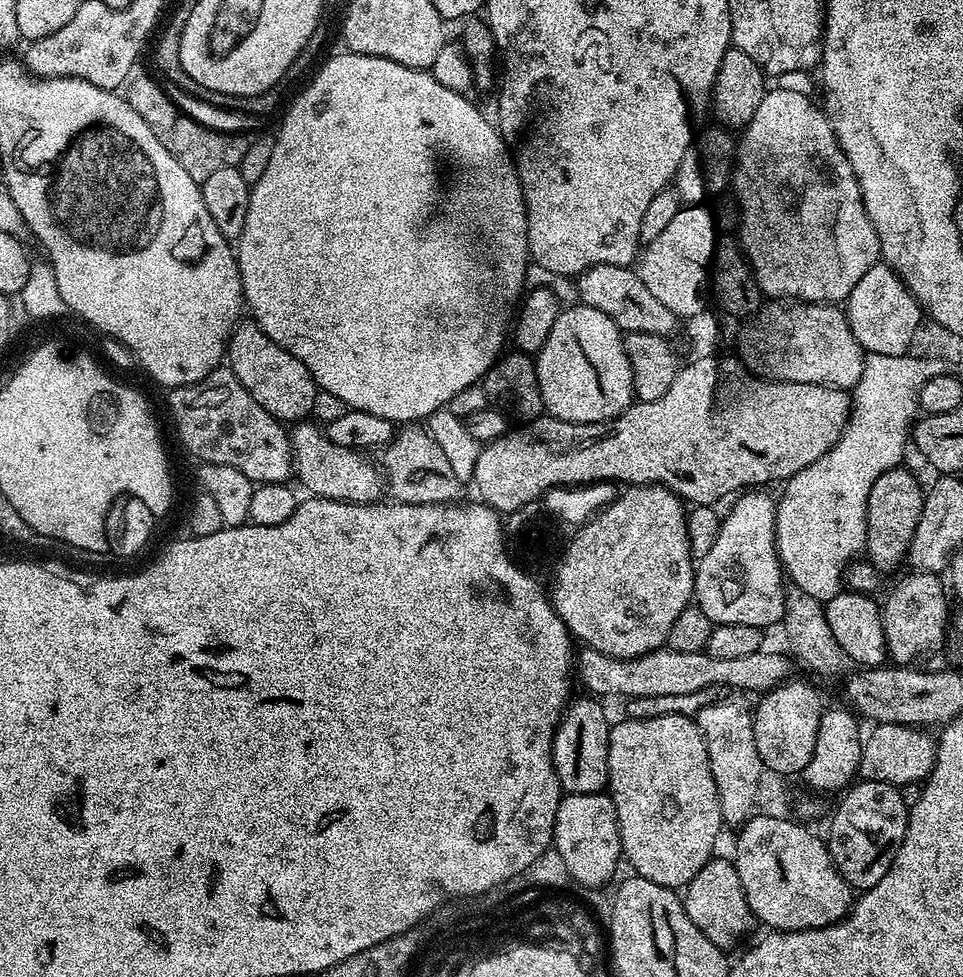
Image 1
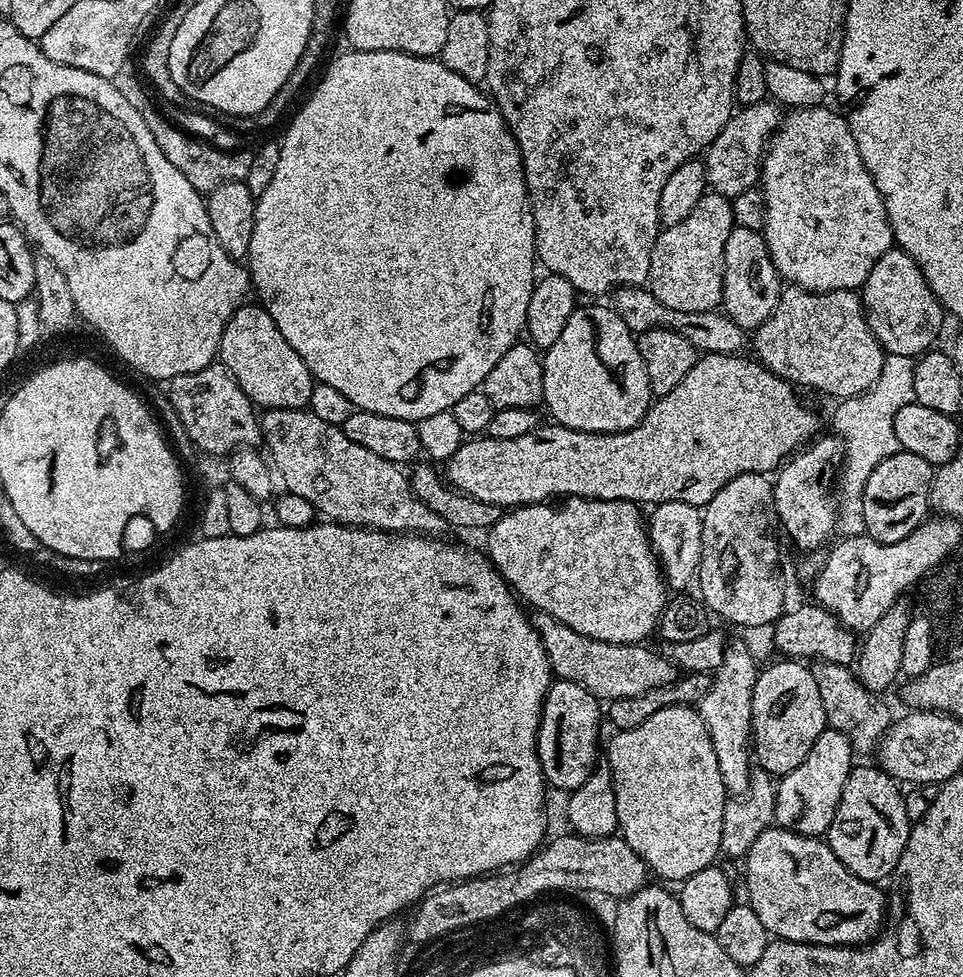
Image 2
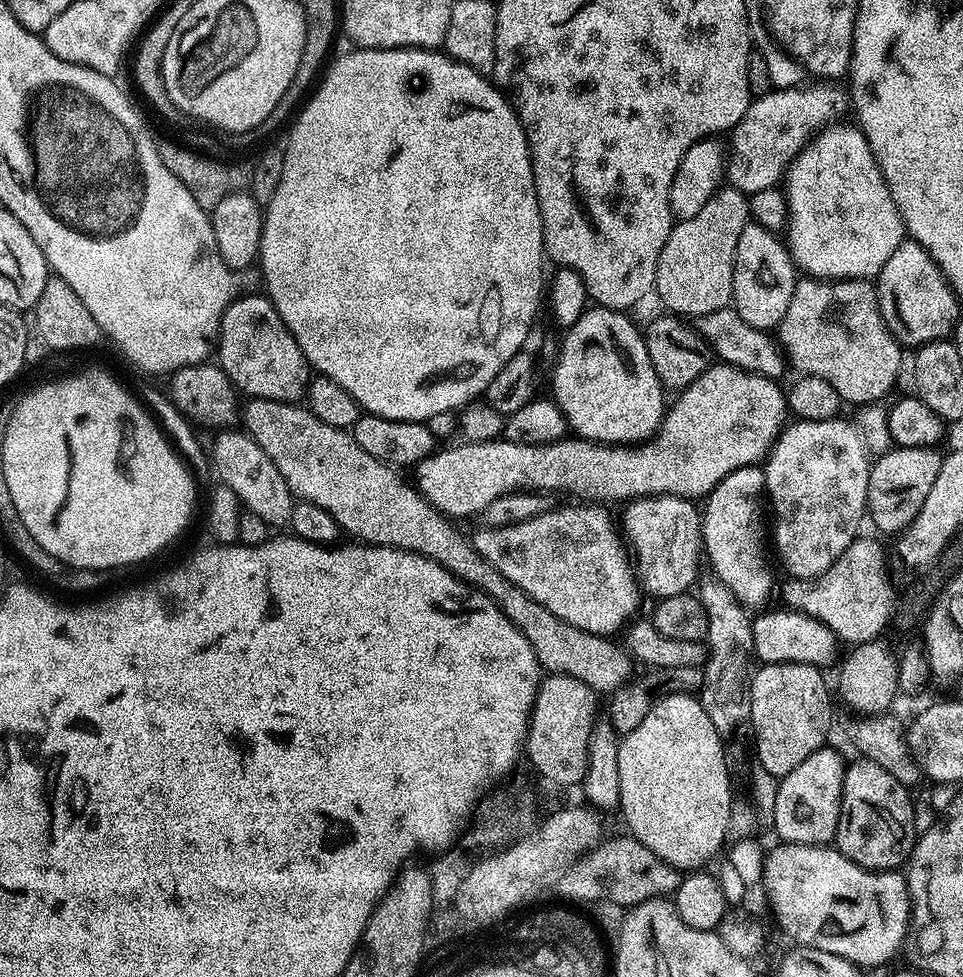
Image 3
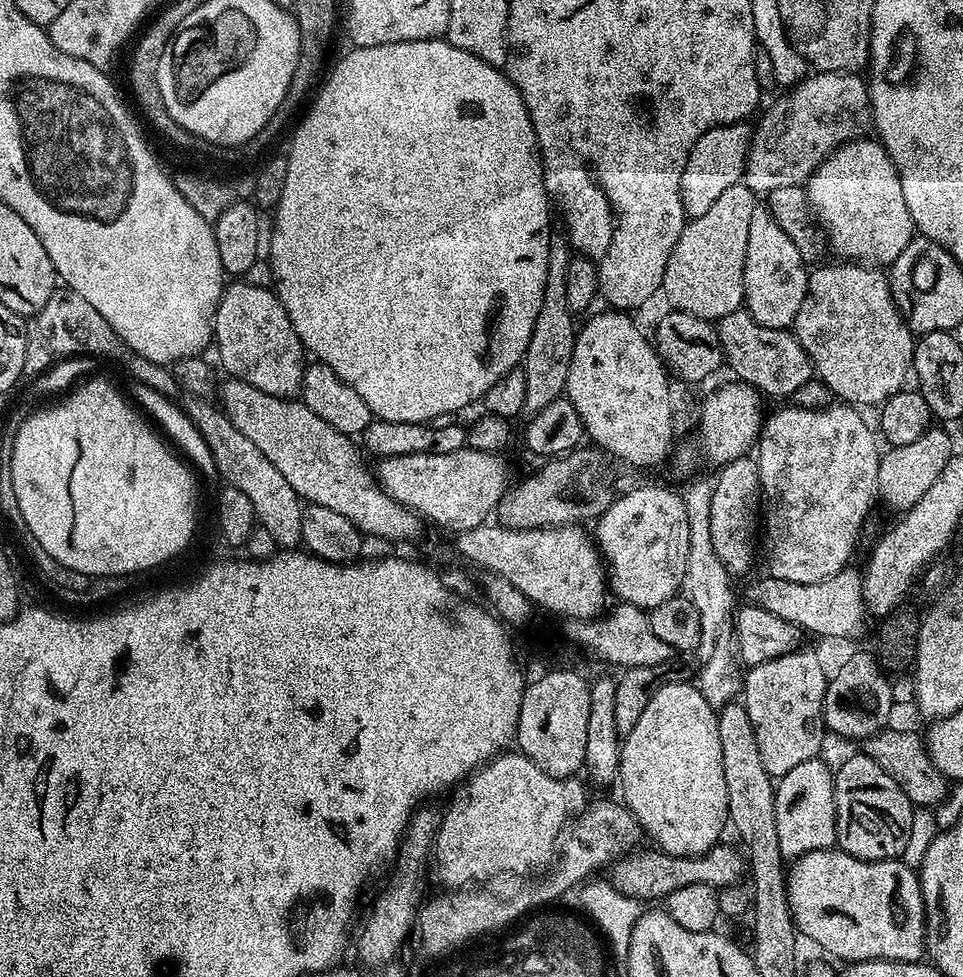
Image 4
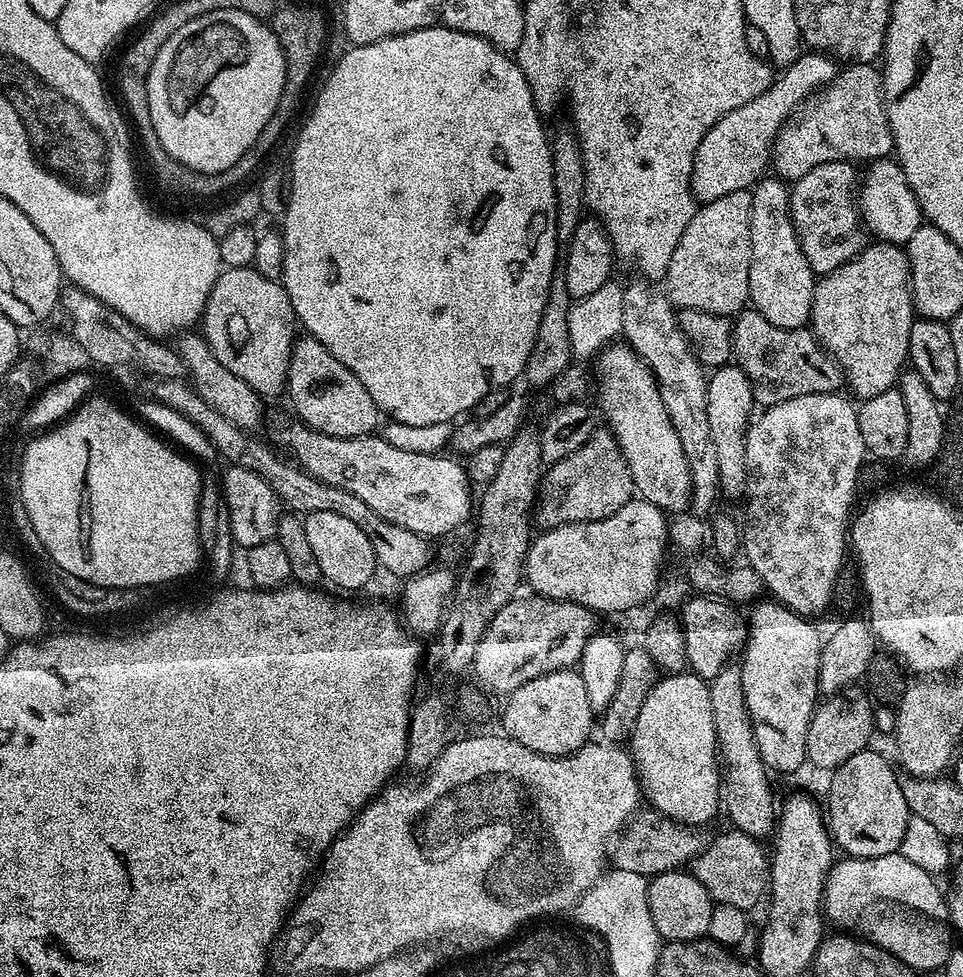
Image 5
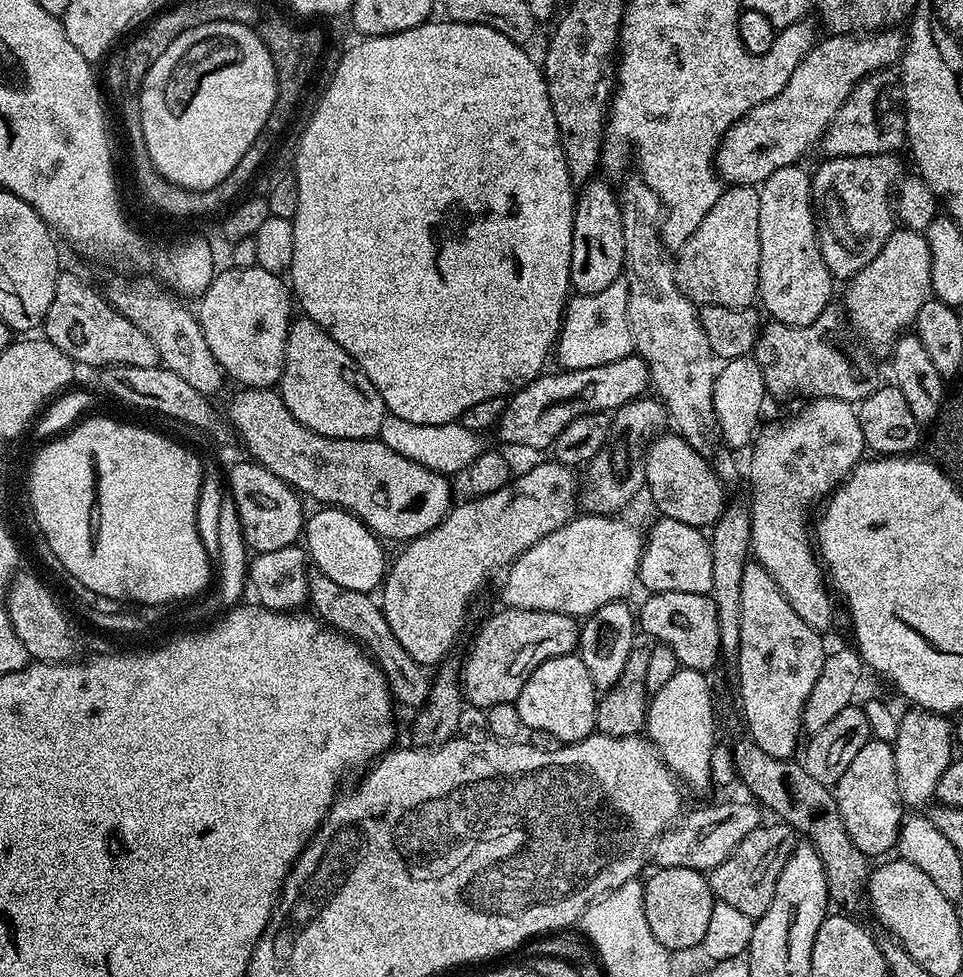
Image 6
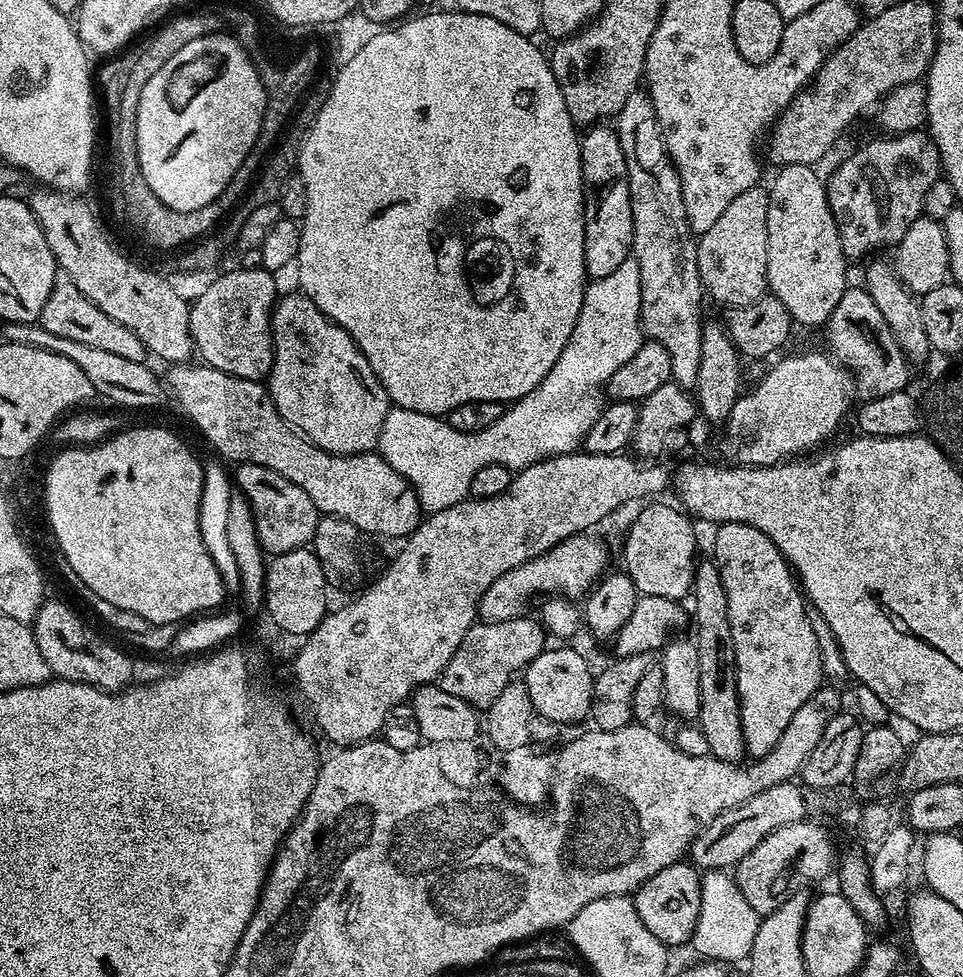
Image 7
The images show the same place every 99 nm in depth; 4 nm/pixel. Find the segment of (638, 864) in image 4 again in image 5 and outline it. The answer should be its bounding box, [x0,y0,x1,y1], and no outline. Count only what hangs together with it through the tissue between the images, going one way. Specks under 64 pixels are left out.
[690,830,770,913]

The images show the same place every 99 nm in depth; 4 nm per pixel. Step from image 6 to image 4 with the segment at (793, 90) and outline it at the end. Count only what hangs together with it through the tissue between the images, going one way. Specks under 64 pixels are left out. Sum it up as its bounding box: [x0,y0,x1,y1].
[680,122,750,218]

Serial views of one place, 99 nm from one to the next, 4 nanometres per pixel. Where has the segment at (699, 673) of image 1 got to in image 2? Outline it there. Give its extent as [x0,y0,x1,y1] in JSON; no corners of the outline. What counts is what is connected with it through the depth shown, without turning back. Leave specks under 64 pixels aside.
[530,611,678,702]

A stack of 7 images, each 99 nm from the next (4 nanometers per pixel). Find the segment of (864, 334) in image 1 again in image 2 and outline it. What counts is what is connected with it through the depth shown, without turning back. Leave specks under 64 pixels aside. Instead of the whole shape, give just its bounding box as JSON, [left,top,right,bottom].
[862,248,946,358]

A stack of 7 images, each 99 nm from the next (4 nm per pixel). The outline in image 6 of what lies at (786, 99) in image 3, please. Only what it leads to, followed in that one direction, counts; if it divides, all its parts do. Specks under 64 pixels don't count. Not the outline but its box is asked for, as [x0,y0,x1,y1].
[824,71,906,156]

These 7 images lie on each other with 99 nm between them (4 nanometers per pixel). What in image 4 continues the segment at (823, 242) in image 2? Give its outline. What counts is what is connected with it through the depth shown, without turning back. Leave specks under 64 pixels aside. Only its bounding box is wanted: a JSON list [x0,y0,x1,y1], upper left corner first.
[806,139,916,266]

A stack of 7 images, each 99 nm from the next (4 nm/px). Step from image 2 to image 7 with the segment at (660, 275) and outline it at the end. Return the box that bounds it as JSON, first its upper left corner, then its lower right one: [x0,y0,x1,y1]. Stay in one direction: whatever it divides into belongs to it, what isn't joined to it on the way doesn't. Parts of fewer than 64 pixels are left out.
[696,186,770,308]

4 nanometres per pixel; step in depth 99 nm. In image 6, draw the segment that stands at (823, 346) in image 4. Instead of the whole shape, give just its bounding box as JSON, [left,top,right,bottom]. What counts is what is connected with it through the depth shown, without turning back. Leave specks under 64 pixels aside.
[843,226,931,349]

